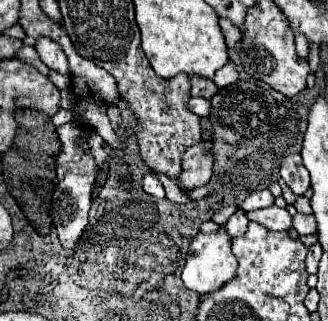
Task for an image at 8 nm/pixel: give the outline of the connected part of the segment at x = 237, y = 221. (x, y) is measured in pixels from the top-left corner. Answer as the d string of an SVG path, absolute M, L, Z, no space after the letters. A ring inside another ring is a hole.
M237 210L231 218L229 218L229 222L225 224L225 228L227 228L227 232L231 234L231 236L243 236L245 232L247 232L247 226L249 226L249 218L247 218L247 214L245 214L245 210Z

